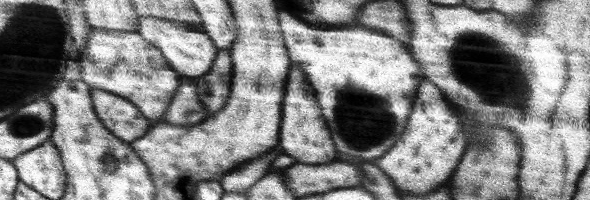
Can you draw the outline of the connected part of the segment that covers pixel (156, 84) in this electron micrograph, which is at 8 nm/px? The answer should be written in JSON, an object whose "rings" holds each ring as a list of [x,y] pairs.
{"rings":[[[94,28],[87,40],[87,48],[78,58],[75,55],[75,59],[67,63],[63,78],[70,81],[83,79],[94,90],[109,91],[131,100],[142,108],[143,115],[157,125],[167,117],[184,77],[171,65],[163,51],[147,41],[141,32]]]}

